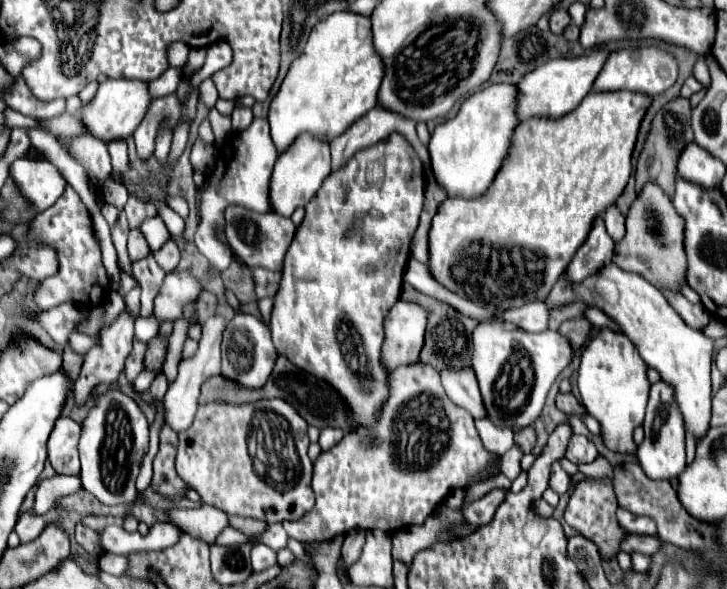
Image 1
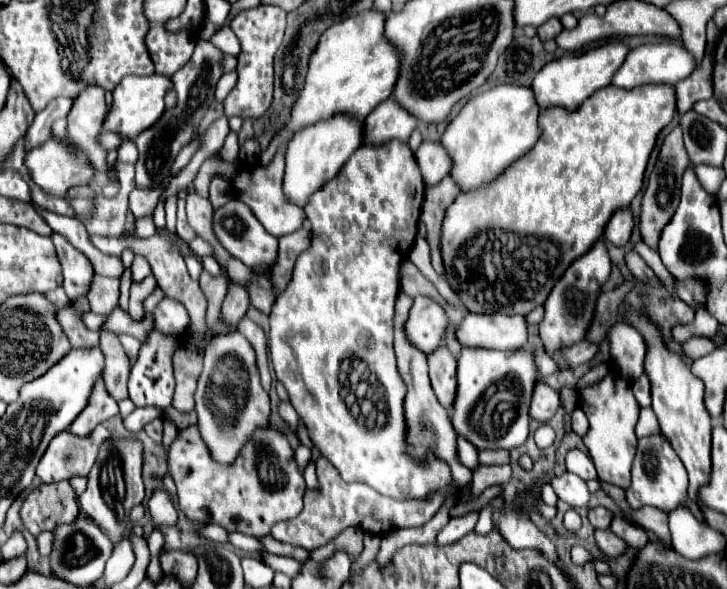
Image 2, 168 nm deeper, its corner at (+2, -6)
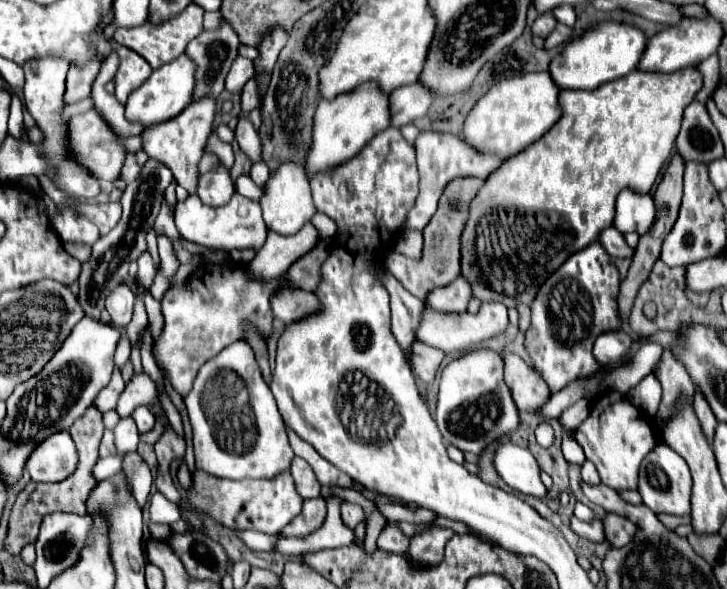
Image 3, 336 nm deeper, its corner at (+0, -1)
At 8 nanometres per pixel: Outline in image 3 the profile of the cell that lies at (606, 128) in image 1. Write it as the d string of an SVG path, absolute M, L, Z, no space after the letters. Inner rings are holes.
M689 66L683 70L671 72L671 74L633 70L625 78L617 78L617 80L603 84L595 90L563 90L559 94L559 102L561 102L561 110L563 110L563 116L559 118L559 122L541 140L537 140L535 144L525 148L521 154L505 160L503 166L495 174L489 176L489 180L483 184L477 198L473 200L469 222L467 222L465 234L461 238L461 274L471 282L475 298L479 298L481 302L493 302L493 300L503 302L507 308L513 308L517 304L531 304L533 298L537 296L537 290L541 288L545 278L549 278L549 274L553 274L553 270L557 270L571 254L575 254L577 250L583 250L591 242L595 242L597 234L601 230L605 230L605 226L613 224L615 200L623 188L633 188L633 190L643 192L643 194L647 194L651 190L651 186L655 184L655 180L659 176L661 166L671 156L675 138L677 138L679 128L681 128L683 110L695 100L695 94L701 90L701 86L703 86L701 72L697 70L697 66Z

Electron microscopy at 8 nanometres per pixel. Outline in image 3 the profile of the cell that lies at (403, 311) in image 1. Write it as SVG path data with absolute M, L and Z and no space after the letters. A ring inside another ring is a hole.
M459 276L449 286L431 290L425 304L433 306L433 310L437 312L465 312L471 298L473 298L471 284L467 282L467 278Z

